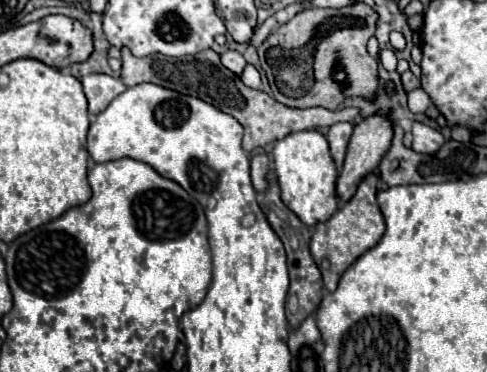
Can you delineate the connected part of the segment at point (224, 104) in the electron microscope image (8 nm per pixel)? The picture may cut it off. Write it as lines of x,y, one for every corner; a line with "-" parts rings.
123,47
121,61
123,61
121,81
127,87
133,87
137,83
157,83
161,87
181,91
183,95
193,95
193,97
205,99
207,103
213,103
217,109
233,115
245,129
245,135
243,135
245,151
253,151
255,147
263,147
267,143
279,141
293,131
331,127
339,121
355,121
361,117
361,111
357,107
347,107
341,111
339,109
329,111
325,107
307,107
307,109
287,107
287,105
275,101
271,95
243,85
239,75
235,75
233,71
229,71
227,67
221,65
219,55
213,49
177,59
177,57
167,57
161,53
147,55
147,57
135,57
127,47

